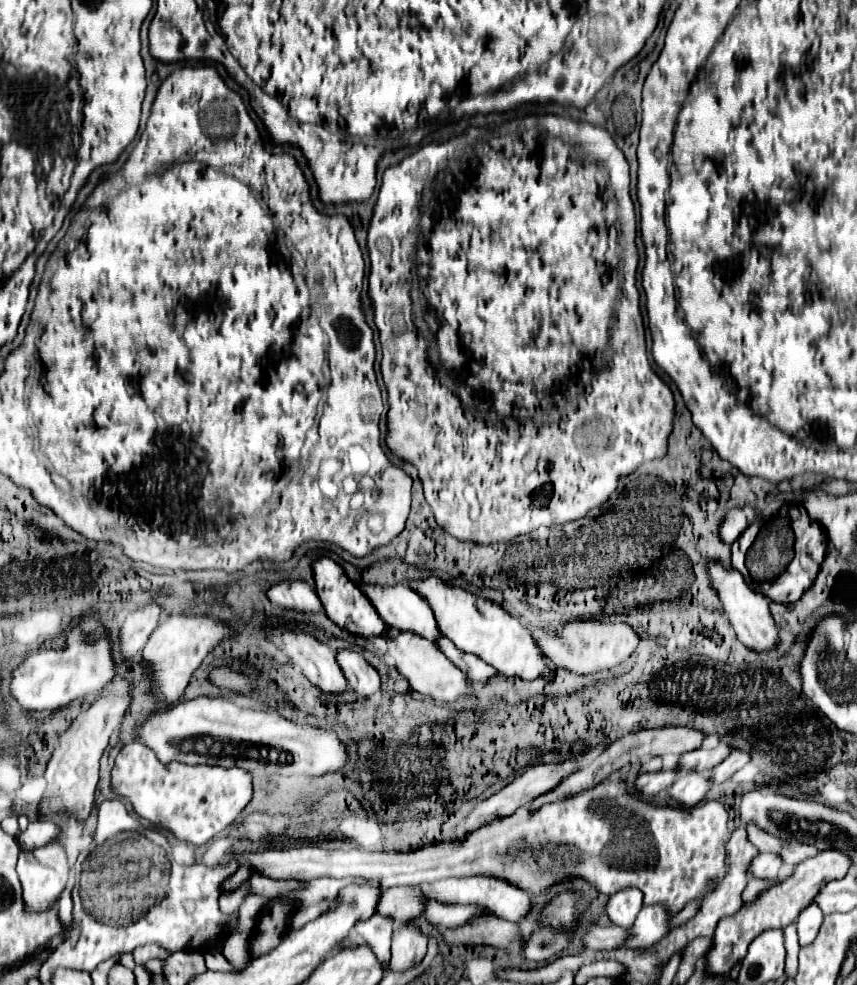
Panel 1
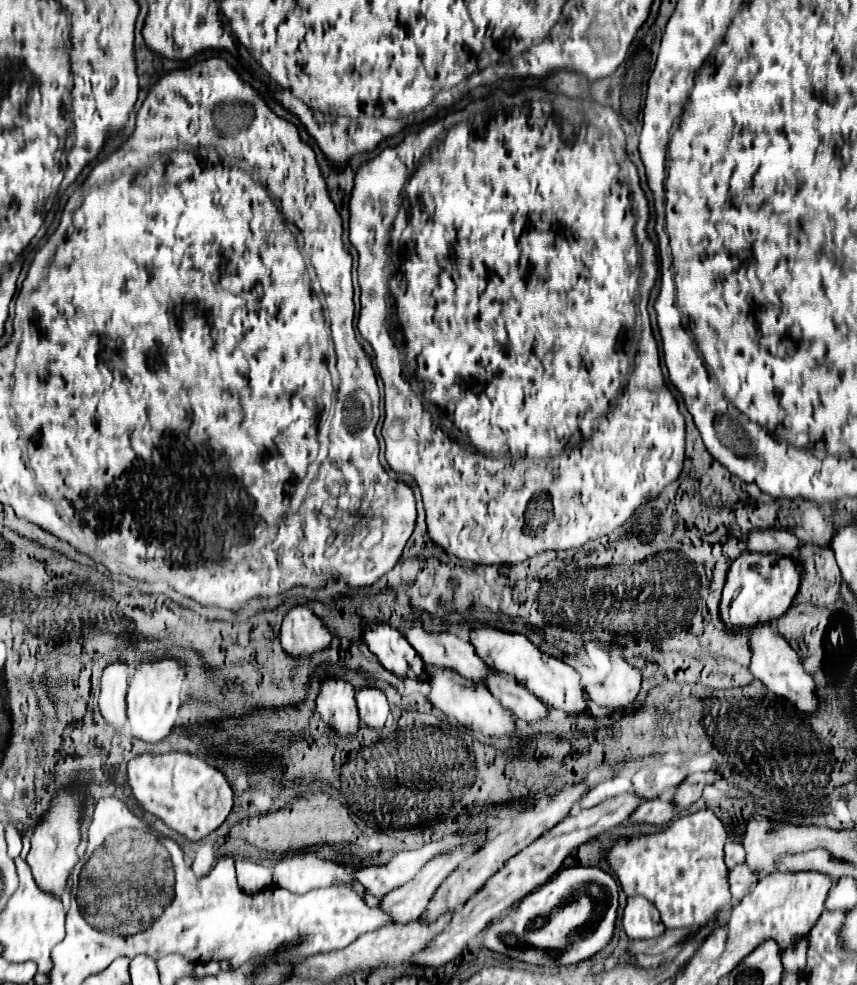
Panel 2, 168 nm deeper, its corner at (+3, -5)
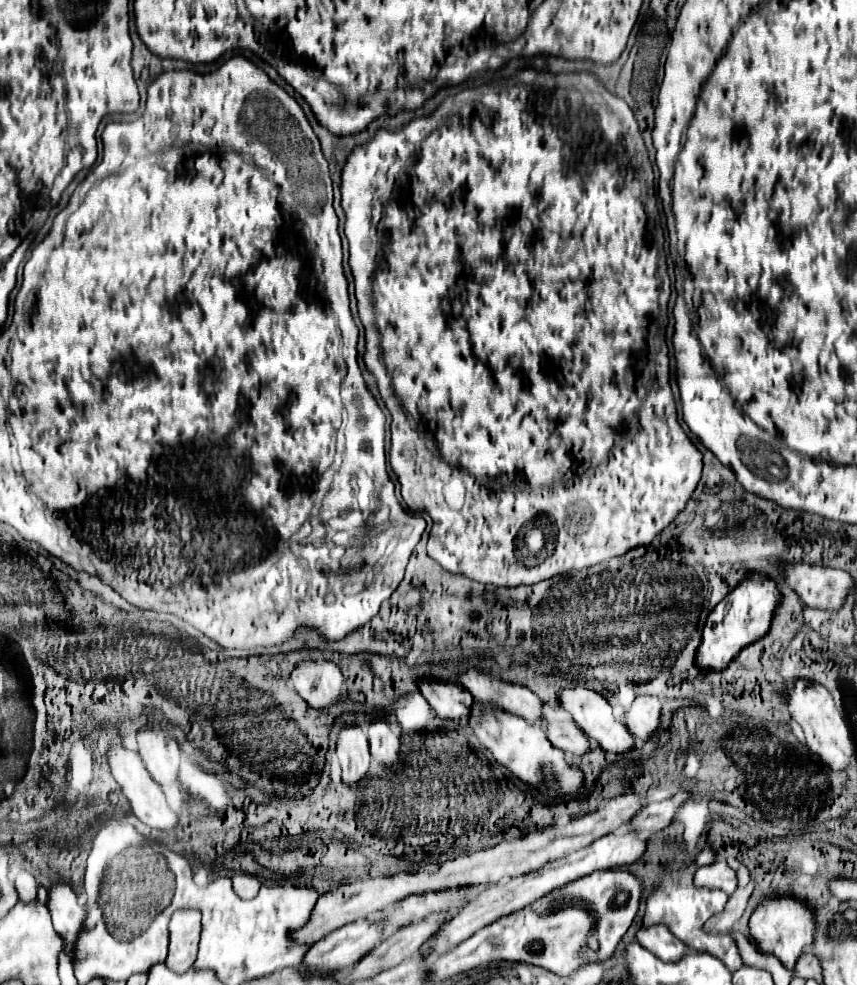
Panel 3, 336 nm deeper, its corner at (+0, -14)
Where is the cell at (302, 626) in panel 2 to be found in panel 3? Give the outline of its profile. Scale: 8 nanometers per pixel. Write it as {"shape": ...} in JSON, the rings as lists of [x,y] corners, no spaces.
{"shape":[[[303,660],[291,672],[291,684],[313,708],[325,708],[339,700],[343,692],[343,674],[335,662]]]}

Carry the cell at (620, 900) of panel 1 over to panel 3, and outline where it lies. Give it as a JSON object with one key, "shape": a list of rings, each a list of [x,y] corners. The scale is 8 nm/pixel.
{"shape":[[[665,924],[641,926],[637,932],[637,942],[657,958],[667,962],[675,962],[683,954],[687,954],[687,946],[679,942],[679,938],[675,938]]]}

